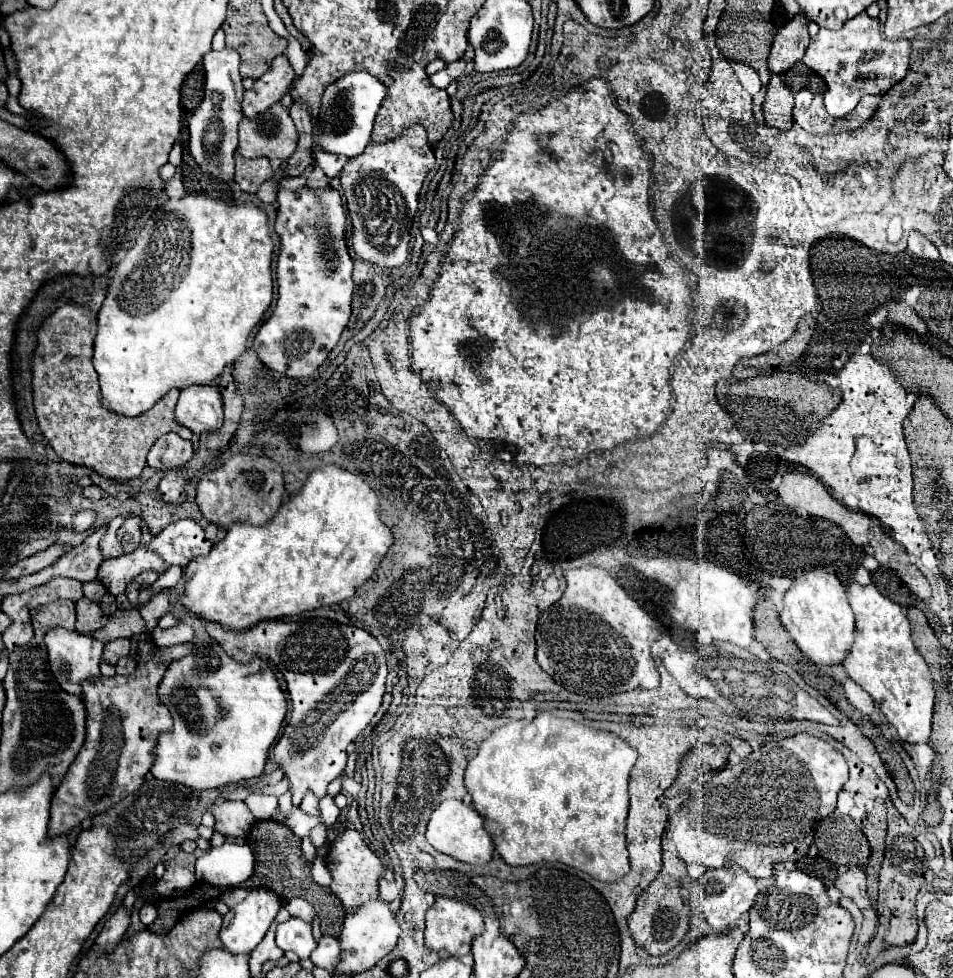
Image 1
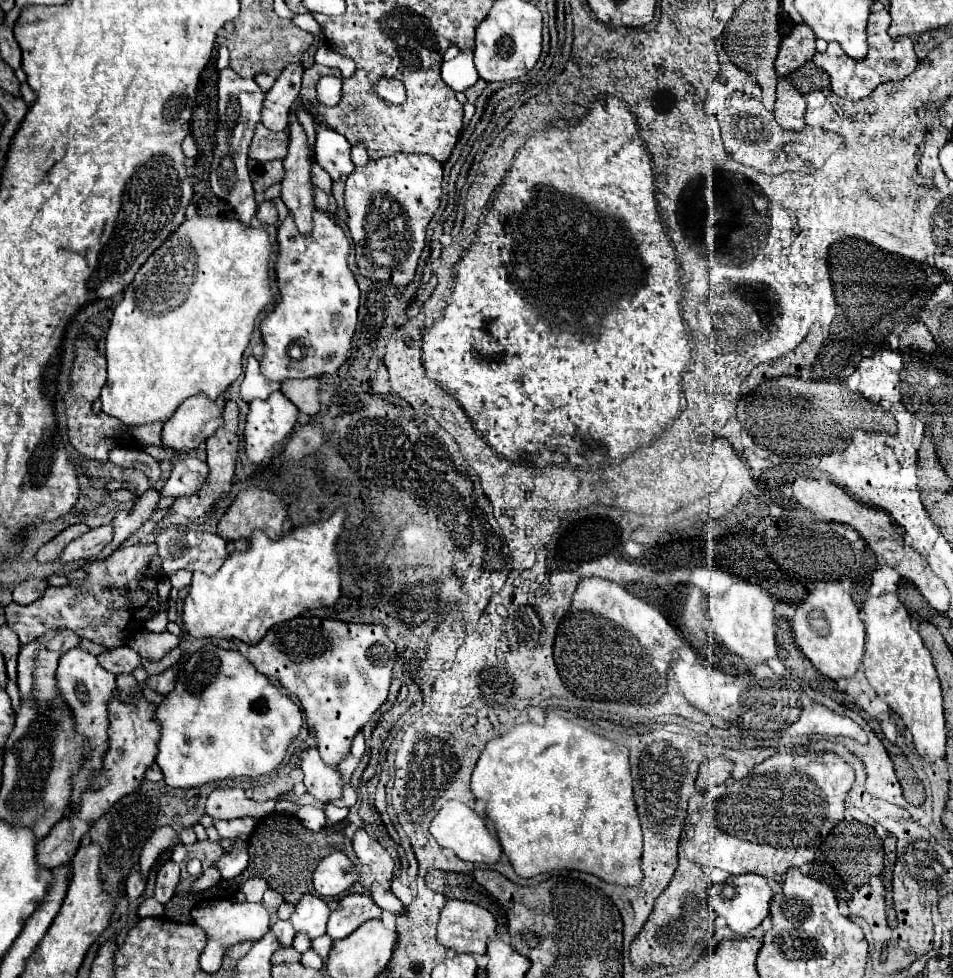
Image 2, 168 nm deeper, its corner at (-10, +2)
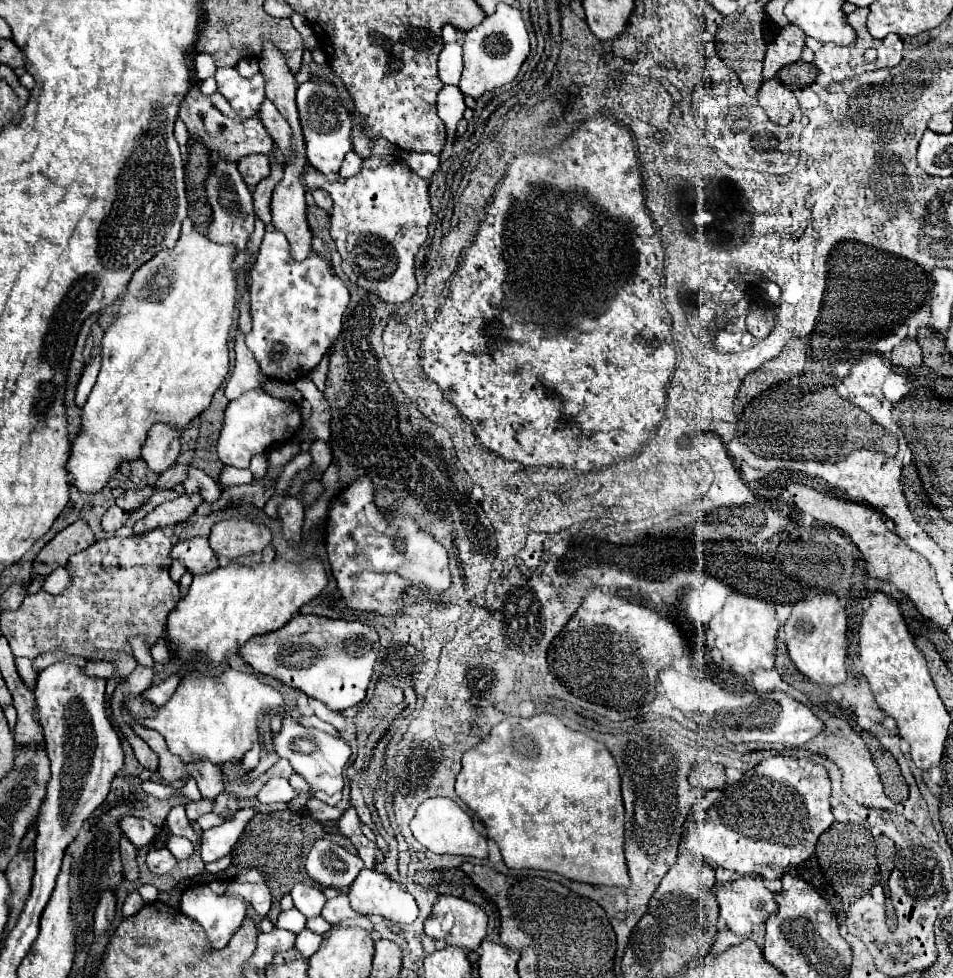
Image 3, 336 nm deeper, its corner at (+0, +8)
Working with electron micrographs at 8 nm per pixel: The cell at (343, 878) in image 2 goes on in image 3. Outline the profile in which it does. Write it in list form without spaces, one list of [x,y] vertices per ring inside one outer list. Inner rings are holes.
[[[317,840],[307,856],[307,874],[323,884],[333,888],[347,888],[363,868],[363,862],[357,854],[347,852],[331,840]]]

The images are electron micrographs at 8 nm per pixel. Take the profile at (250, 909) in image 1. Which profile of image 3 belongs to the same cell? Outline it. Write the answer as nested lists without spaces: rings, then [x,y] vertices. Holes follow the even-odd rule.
[[[201,884],[181,896],[181,912],[203,926],[213,948],[225,948],[241,926],[247,906],[235,896],[219,896]]]

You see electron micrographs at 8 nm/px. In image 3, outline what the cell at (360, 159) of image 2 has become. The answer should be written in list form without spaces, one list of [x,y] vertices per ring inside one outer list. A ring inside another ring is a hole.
[[[349,152],[349,154],[345,156],[345,160],[343,160],[341,170],[339,170],[339,178],[349,178],[349,176],[353,176],[353,174],[359,174],[359,172],[361,172],[361,162],[363,162],[363,158],[361,158],[359,154]]]

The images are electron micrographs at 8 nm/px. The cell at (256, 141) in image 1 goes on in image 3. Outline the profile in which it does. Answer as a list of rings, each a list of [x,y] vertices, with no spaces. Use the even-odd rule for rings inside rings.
[[[191,86],[179,106],[179,118],[185,122],[189,138],[199,140],[207,150],[217,152],[221,160],[237,162],[247,154],[269,154],[273,148],[273,140],[263,124],[257,118],[247,118],[245,122],[241,122],[237,116],[231,114],[229,102],[225,102],[225,96],[219,92],[205,96],[201,94],[199,86]]]

